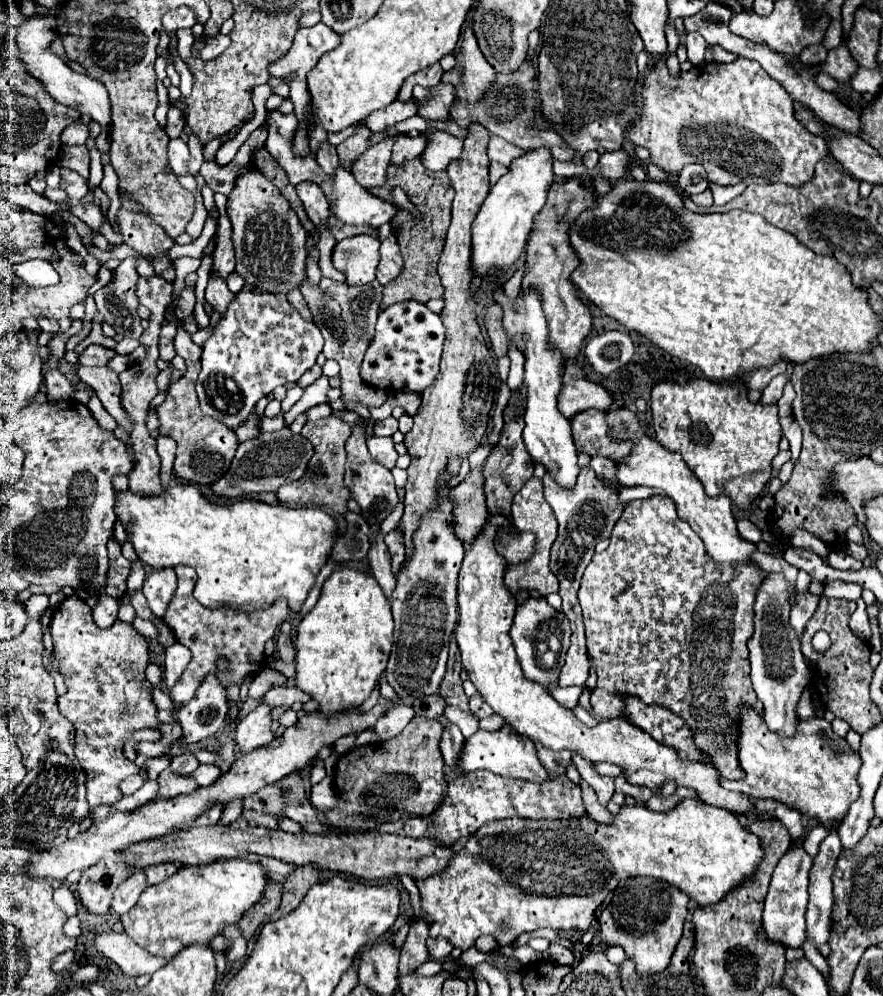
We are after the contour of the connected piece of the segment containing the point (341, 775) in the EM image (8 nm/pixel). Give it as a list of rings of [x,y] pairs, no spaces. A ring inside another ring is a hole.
[[[415,716],[397,738],[385,744],[353,748],[343,754],[335,768],[335,790],[339,794],[339,804],[325,814],[325,822],[333,828],[367,832],[379,822],[389,822],[403,816],[403,812],[413,812],[419,816],[435,812],[447,794],[445,760],[439,750],[441,734],[443,726],[437,720]]]

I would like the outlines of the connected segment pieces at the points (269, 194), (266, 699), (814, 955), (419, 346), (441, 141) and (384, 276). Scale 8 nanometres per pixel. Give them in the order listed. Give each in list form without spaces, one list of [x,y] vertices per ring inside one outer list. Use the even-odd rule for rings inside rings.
[[[257,170],[243,180],[233,190],[233,196],[227,200],[227,212],[233,226],[233,248],[237,256],[235,274],[239,274],[249,286],[259,286],[267,292],[287,294],[291,288],[297,288],[303,282],[303,272],[307,266],[307,232],[301,226],[297,214],[281,192]],[[247,212],[247,216],[245,216]]]
[[[287,684],[287,686],[281,686],[281,688],[269,690],[263,696],[263,704],[275,708],[275,706],[291,706],[291,704],[295,704],[296,702],[305,703],[310,699],[309,695],[301,690],[297,690],[293,684]]]
[[[805,942],[805,948],[803,948],[803,952],[805,952],[805,958],[815,966],[815,968],[819,968],[819,972],[829,980],[829,974],[825,972],[825,970],[829,970],[829,966],[827,966],[827,960],[819,954],[819,950],[815,950],[813,948],[813,944],[811,942]]]
[[[397,302],[383,310],[377,320],[377,332],[367,348],[361,364],[363,382],[381,388],[385,392],[417,392],[429,388],[439,374],[441,350],[445,340],[445,326],[437,314],[433,314],[421,302]]]
[[[429,128],[425,132],[427,136],[427,146],[421,154],[421,162],[427,170],[445,170],[447,164],[455,158],[459,158],[461,148],[463,148],[463,140],[449,134],[449,132],[441,132],[441,130],[433,130]]]
[[[391,236],[389,240],[381,242],[381,260],[377,266],[377,280],[381,284],[391,282],[403,268],[403,258],[399,252],[399,244],[395,240],[395,236]]]

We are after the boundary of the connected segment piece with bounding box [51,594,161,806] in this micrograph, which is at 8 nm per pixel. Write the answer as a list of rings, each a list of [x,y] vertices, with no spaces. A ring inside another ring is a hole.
[[[67,596],[53,612],[51,622],[55,656],[61,662],[61,674],[65,676],[67,694],[59,696],[59,712],[75,726],[75,756],[87,772],[87,800],[91,806],[117,804],[123,798],[119,784],[131,774],[143,770],[123,754],[123,740],[131,732],[139,730],[159,730],[157,706],[151,700],[151,682],[145,676],[149,666],[149,644],[147,640],[125,622],[115,622],[111,628],[103,630],[93,622],[93,610],[79,596]]]

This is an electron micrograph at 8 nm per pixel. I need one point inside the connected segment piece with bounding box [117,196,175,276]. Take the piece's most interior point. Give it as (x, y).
(138, 231)

